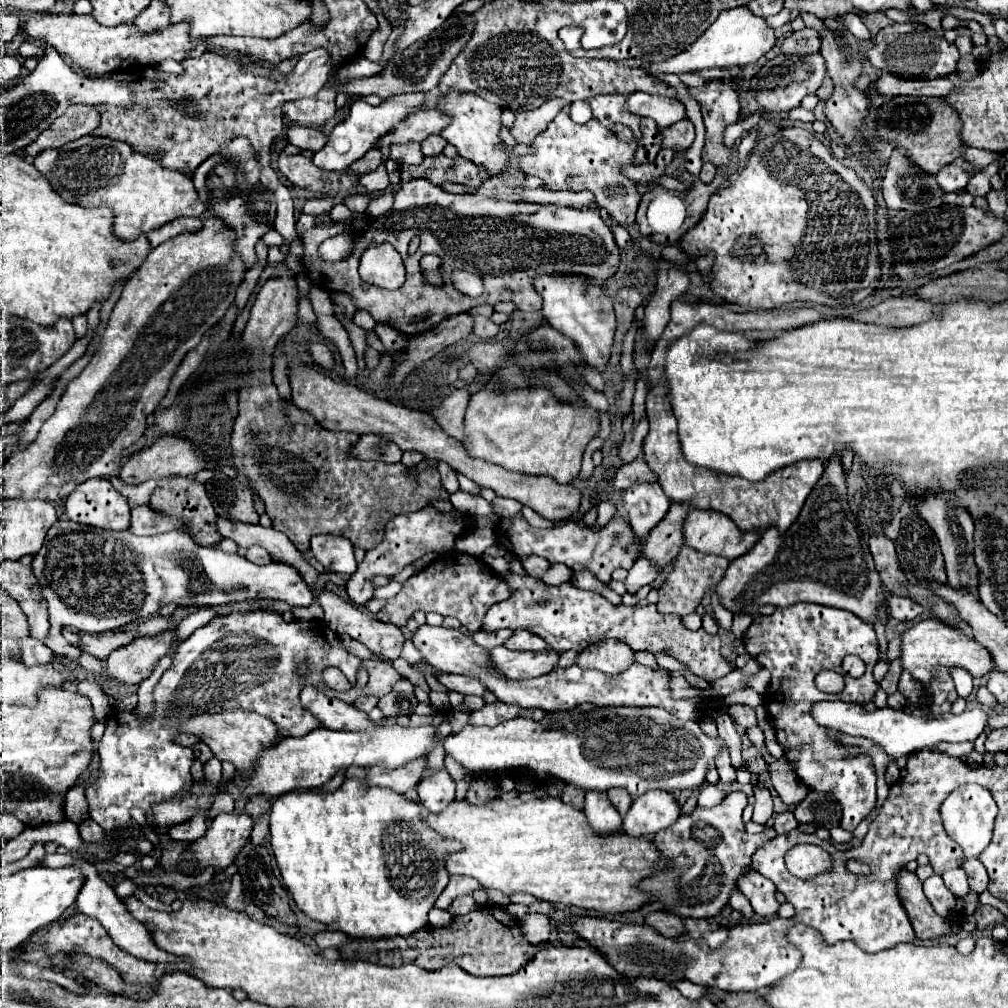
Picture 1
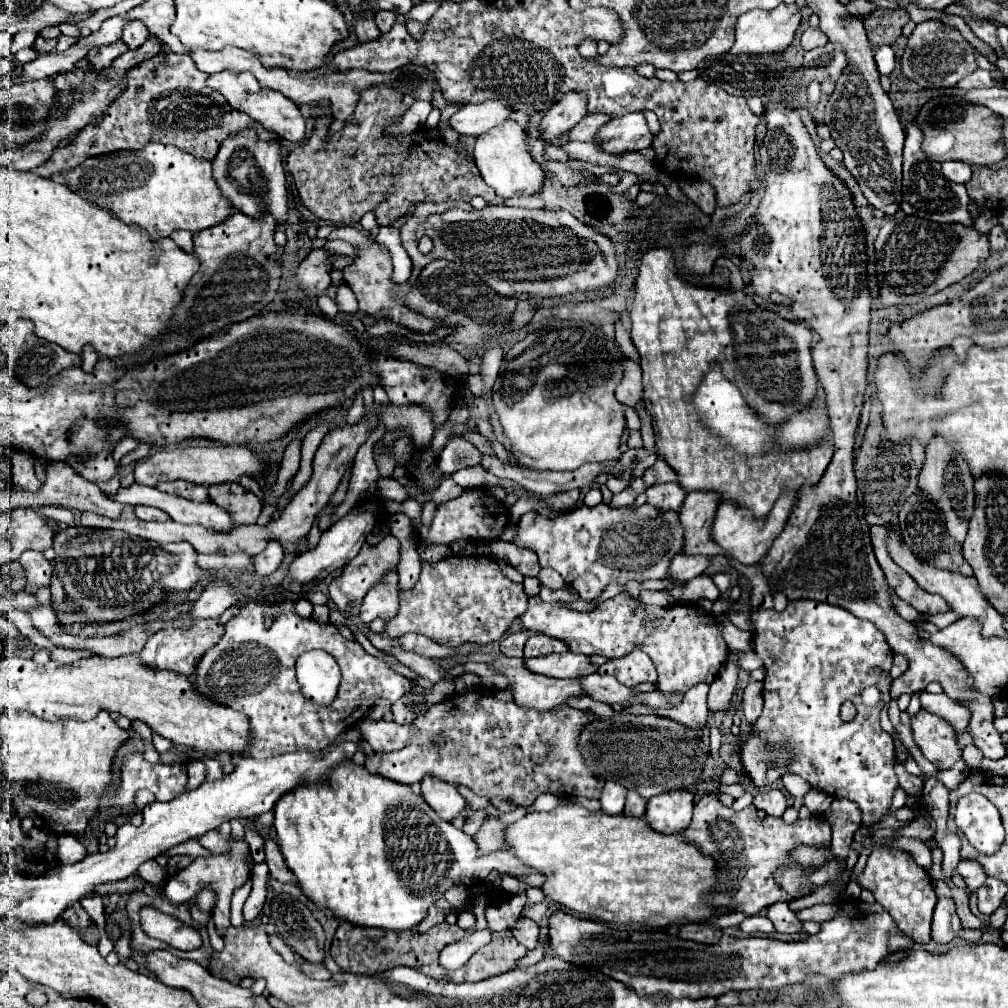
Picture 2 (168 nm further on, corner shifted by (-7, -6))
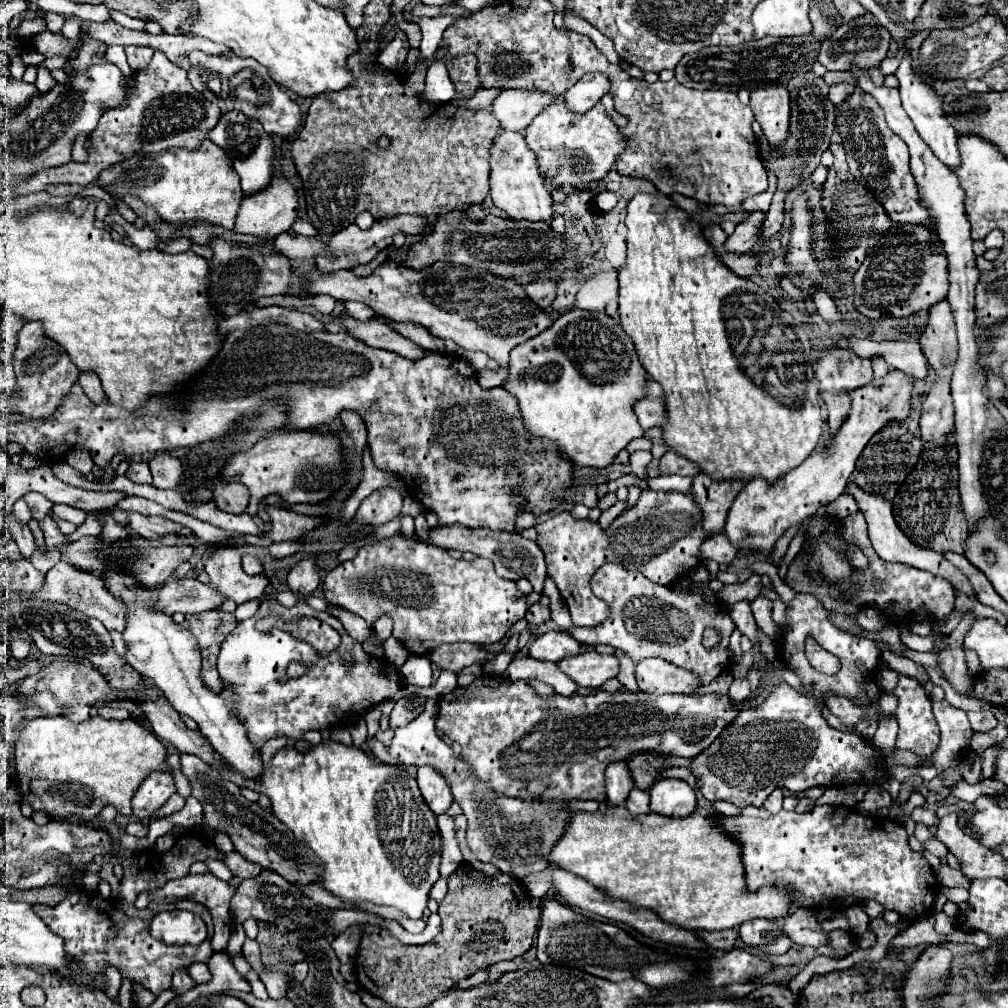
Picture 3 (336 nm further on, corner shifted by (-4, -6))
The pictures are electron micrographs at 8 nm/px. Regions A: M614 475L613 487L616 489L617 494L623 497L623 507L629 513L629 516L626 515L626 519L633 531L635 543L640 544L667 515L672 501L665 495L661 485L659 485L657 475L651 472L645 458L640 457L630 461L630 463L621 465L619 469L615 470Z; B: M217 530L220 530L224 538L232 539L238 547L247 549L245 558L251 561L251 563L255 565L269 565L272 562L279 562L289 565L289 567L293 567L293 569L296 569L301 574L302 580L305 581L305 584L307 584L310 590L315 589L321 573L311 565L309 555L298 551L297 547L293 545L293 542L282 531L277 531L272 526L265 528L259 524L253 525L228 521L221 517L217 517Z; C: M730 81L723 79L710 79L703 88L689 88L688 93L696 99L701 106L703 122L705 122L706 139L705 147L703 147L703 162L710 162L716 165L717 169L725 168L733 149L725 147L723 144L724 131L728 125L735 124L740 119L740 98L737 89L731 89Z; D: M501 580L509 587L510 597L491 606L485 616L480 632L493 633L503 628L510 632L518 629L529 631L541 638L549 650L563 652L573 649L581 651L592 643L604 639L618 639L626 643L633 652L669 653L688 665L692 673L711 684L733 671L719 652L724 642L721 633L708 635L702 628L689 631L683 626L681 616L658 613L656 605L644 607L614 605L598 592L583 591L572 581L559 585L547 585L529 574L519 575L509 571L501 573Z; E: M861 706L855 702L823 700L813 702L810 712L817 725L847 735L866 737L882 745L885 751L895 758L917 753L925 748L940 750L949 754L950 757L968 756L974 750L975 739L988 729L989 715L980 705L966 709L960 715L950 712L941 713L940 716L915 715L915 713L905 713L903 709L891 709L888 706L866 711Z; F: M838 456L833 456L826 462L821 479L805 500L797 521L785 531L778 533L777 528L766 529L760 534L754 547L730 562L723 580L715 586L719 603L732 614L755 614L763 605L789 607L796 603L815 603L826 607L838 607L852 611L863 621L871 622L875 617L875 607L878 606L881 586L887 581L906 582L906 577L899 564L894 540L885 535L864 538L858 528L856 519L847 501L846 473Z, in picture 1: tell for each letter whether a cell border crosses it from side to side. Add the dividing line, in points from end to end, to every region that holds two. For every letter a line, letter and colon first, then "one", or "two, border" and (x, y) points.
A: two, border (657, 482), (636, 482), (620, 494)
B: two, border (247, 549), (254, 545), (260, 546), (272, 561)
C: one
D: one
E: two, border (973, 741), (944, 741), (931, 747)
F: two, border (867, 539), (873, 564), (884, 583)

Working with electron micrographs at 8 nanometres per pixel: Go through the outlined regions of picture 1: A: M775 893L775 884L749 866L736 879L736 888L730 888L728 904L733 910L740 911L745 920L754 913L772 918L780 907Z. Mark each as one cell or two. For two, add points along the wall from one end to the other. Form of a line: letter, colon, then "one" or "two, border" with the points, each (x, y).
A: two, border (736, 888), (749, 901), (754, 912)

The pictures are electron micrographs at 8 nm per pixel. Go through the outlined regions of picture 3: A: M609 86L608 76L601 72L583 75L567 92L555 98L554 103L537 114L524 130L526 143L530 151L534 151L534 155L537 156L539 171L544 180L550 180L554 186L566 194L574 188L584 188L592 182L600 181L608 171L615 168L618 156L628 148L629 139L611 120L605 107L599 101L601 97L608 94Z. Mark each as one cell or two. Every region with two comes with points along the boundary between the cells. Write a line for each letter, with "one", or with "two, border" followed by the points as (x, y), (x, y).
A: two, border (562, 96), (563, 102), (575, 114), (581, 114), (599, 102)

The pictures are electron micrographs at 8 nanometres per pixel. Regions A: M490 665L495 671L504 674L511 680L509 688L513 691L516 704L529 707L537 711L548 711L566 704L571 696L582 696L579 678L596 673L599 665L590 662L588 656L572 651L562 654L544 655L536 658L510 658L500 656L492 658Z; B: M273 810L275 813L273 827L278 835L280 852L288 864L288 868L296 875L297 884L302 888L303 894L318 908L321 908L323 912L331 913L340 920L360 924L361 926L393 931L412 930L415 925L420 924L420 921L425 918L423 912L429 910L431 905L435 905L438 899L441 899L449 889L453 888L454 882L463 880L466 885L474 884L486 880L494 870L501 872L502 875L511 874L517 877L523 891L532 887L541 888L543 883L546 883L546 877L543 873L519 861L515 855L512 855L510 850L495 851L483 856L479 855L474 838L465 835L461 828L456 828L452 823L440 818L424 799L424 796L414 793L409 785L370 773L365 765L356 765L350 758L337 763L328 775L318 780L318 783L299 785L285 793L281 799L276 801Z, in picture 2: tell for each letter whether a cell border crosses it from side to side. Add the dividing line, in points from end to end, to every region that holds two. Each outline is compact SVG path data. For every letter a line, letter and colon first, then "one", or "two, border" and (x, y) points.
A: two, border (525, 659), (525, 666), (534, 672), (556, 678), (578, 679)
B: one

